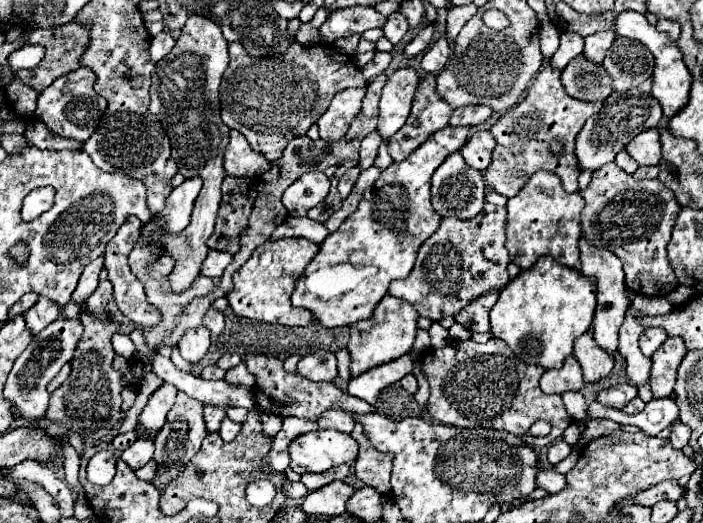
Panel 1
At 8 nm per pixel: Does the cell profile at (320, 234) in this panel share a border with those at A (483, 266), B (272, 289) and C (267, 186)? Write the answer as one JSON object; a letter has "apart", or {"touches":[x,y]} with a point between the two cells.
{"A":"apart","B":{"touches":[306,238]},"C":{"touches":[315,220]}}

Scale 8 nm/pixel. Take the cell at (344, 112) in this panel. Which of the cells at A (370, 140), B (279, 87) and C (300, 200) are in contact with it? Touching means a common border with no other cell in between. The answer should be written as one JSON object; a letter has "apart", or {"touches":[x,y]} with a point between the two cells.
{"A":"apart","B":{"touches":[335,94]},"C":"apart"}

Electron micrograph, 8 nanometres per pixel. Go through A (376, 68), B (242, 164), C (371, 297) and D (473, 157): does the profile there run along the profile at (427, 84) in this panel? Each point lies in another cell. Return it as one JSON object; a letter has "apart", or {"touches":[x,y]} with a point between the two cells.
{"A":"apart","B":"apart","C":{"touches":[420,144]},"D":"apart"}

